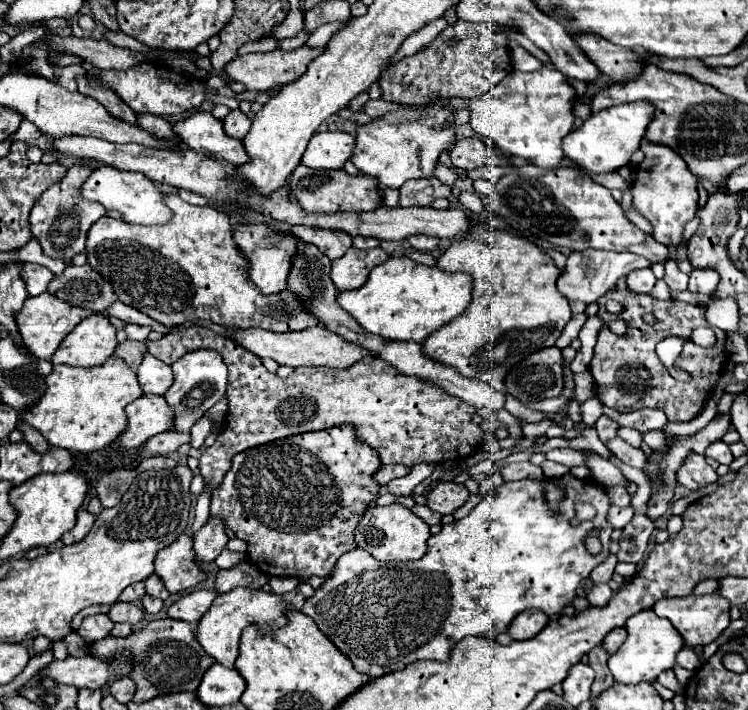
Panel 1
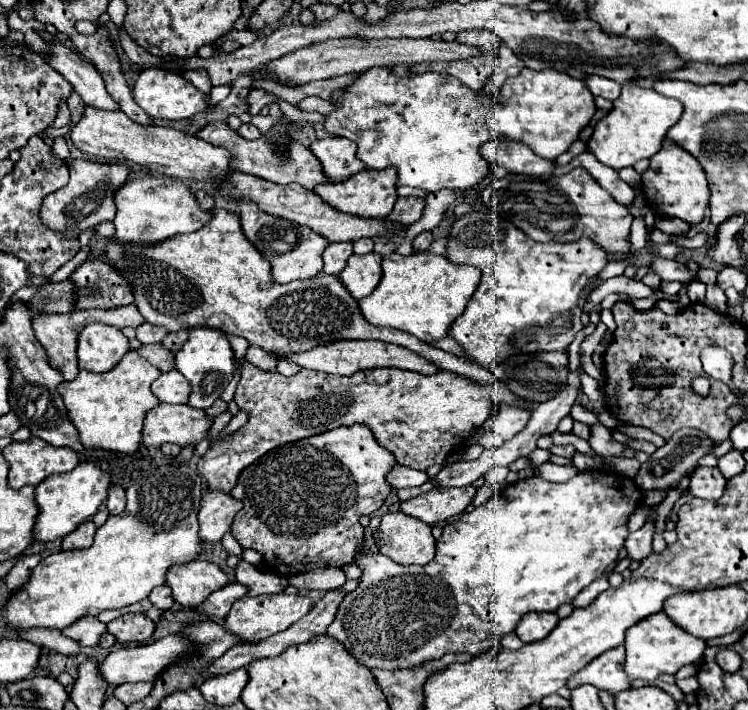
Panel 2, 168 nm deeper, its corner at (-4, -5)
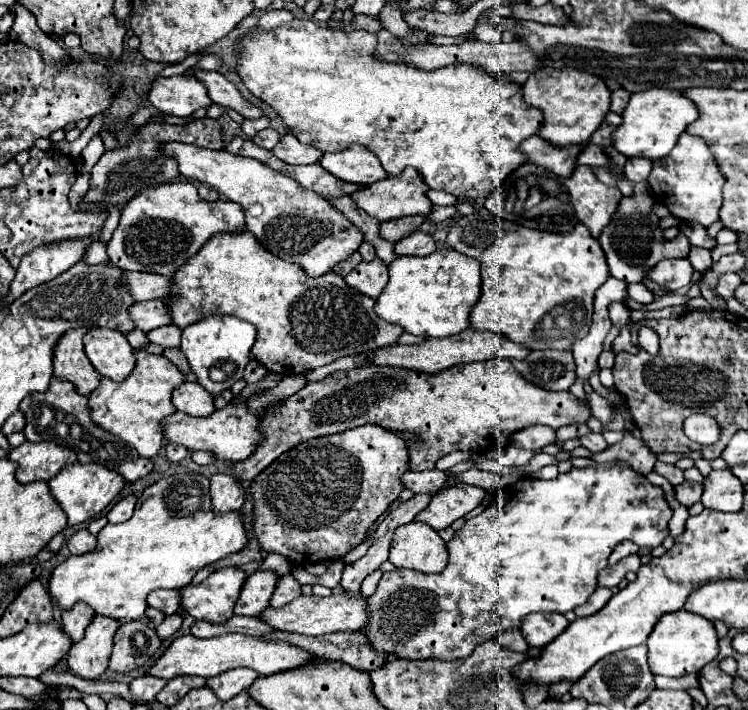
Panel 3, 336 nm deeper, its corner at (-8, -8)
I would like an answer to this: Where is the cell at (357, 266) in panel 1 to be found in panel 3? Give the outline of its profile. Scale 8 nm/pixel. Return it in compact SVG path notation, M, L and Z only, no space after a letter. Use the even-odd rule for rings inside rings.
M377 257L373 261L361 261L347 277L345 281L359 293L369 295L369 297L379 297L379 293L383 291L383 287L389 281L387 275L387 267L383 265L383 261Z

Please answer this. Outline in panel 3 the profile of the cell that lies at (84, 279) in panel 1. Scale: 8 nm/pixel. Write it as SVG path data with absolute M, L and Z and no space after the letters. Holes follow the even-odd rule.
M125 271L123 279L135 301L149 301L165 297L171 289L171 277L163 277L157 273L133 273Z

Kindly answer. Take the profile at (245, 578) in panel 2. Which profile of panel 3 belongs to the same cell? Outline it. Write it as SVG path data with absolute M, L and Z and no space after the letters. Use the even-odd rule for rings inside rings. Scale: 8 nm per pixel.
M283 575L275 587L271 607L283 607L301 595L301 585L293 579L293 575Z

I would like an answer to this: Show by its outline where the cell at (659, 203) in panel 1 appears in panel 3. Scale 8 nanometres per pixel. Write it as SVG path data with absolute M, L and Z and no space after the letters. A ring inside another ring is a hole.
M683 133L679 137L679 143L671 149L671 155L653 161L653 169L647 179L649 187L661 187L661 191L653 191L655 199L659 199L677 219L681 221L697 221L705 227L715 223L719 219L719 207L721 207L721 189L725 185L723 173L719 171L719 165L715 163L715 157L711 155L709 147L703 143L703 139Z

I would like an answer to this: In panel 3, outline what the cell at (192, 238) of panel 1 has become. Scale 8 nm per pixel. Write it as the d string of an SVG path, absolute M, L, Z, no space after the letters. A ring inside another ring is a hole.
M243 231L239 235L223 233L215 235L205 243L205 247L191 257L175 275L171 293L165 297L173 323L181 329L203 319L205 315L235 315L257 327L257 341L253 347L253 357L265 365L271 373L299 375L315 367L333 363L339 357L357 355L365 351L375 351L393 345L401 337L401 327L391 325L375 315L375 299L351 289L345 279L337 273L325 273L321 277L307 277L307 273L289 261L283 261L269 251L265 251L255 235Z

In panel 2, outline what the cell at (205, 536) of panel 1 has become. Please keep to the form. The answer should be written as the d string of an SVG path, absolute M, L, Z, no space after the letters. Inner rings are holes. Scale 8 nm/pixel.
M205 492L199 510L199 536L205 544L221 542L231 530L235 514L241 510L241 502L225 492Z

